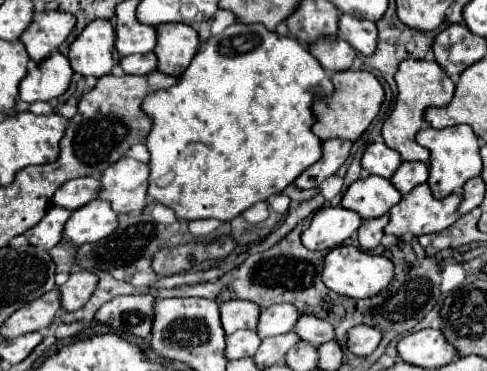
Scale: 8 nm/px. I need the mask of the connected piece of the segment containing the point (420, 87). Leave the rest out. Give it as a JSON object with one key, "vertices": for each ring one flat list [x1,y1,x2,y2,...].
{"vertices":[[406,59,404,63,400,63,394,79,398,85,398,97,396,97,396,105,394,105,392,113,388,115,388,119,382,125,384,143,390,149,396,149,404,161,424,161,426,163,428,151,424,147,420,147,414,141,414,137,416,137,418,129,422,127,426,107,432,107,432,105,444,107,452,101,454,81,440,69,440,65,436,61,424,61,424,59,422,61]]}

